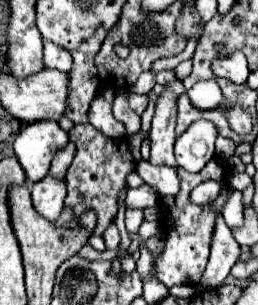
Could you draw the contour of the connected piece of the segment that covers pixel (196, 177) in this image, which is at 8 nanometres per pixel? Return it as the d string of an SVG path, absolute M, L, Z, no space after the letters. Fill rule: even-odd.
M209 162L201 172L191 174L183 168L177 170L179 180L181 180L181 190L177 196L163 196L163 228L167 232L167 242L165 242L165 252L157 258L157 280L163 282L167 288L175 286L175 284L191 284L197 286L203 270L207 266L209 260L209 248L211 248L211 232L215 226L215 218L217 212L223 210L223 204L227 200L227 196L233 192L233 188L229 186L229 170L221 164L221 162ZM205 180L219 180L223 184L221 196L215 200L213 206L197 206L189 200L189 192L205 182Z

